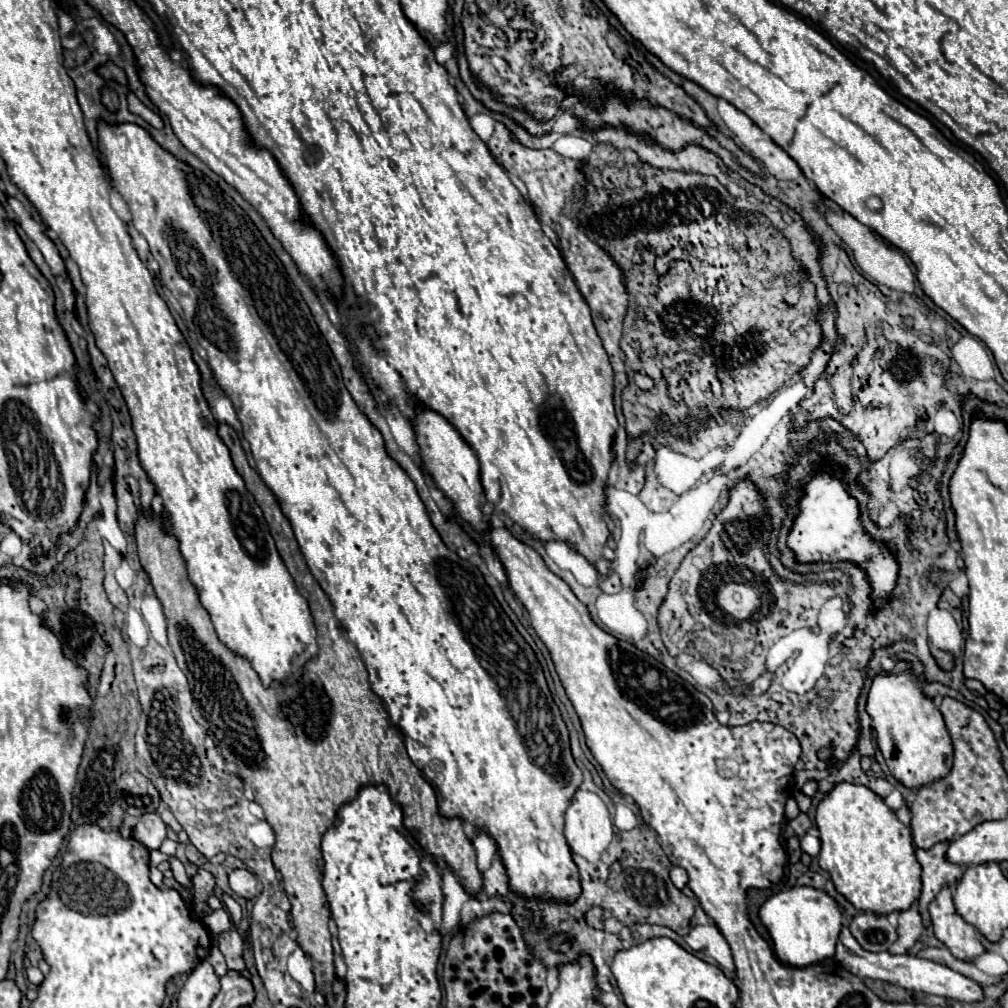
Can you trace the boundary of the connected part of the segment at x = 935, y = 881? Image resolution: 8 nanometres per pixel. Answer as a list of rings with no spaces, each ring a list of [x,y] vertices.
[[[940,842],[934,848],[930,848],[928,852],[916,850],[918,862],[922,866],[922,894],[918,898],[918,910],[922,916],[924,928],[928,928],[932,924],[930,914],[928,914],[928,904],[936,898],[940,888],[956,884],[964,876],[964,866],[954,864],[946,858],[948,844],[950,842]]]

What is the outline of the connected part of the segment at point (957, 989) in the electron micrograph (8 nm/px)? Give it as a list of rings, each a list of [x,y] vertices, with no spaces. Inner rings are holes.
[[[844,928],[844,932],[840,934],[840,944],[836,946],[836,960],[844,968],[848,968],[852,974],[856,974],[860,978],[886,980],[886,982],[898,984],[898,986],[902,986],[906,990],[936,994],[936,996],[954,998],[954,1000],[962,1000],[962,1002],[978,1002],[978,1000],[982,1000],[982,988],[974,980],[950,970],[948,966],[942,966],[938,962],[918,958],[918,956],[892,956],[888,952],[874,952],[872,954],[872,952],[860,948],[860,944],[854,940],[854,936],[850,934],[848,928]]]

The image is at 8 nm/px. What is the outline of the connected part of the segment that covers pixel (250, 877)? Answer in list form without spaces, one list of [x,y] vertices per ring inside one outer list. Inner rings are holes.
[[[234,870],[230,874],[230,888],[238,896],[242,896],[246,900],[252,900],[258,894],[258,878],[250,870]]]

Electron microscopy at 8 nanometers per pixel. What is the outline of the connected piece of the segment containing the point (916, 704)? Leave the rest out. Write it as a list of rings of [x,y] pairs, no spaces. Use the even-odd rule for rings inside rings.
[[[896,662],[890,672],[874,676],[866,700],[866,712],[872,718],[886,766],[896,780],[916,790],[948,774],[952,768],[952,740],[944,724],[944,716],[940,714],[934,700],[920,690],[910,662]]]

